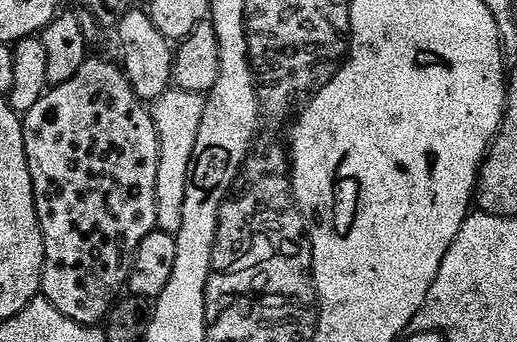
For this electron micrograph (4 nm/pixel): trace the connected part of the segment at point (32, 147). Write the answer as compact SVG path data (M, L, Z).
M89 58L69 78L69 82L56 84L29 110L23 117L23 137L25 138L25 154L29 162L29 174L33 178L33 194L37 206L37 218L41 226L41 234L45 242L45 262L43 263L43 286L42 295L51 301L51 305L65 318L69 318L78 324L99 326L106 321L111 314L111 309L117 303L119 291L124 291L129 280L131 262L135 258L137 246L150 234L156 231L159 219L157 218L157 162L159 161L159 135L155 129L155 123L151 117L148 105L140 100L129 82L126 71L119 68L111 60L95 60Z

